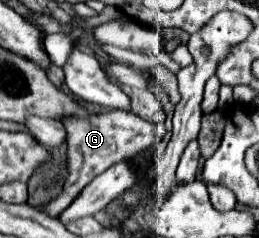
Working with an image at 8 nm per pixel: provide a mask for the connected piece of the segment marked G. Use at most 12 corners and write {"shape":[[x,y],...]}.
{"shape":[[128,111],[62,119],[70,175],[56,219],[104,169],[156,147],[164,125]]}

